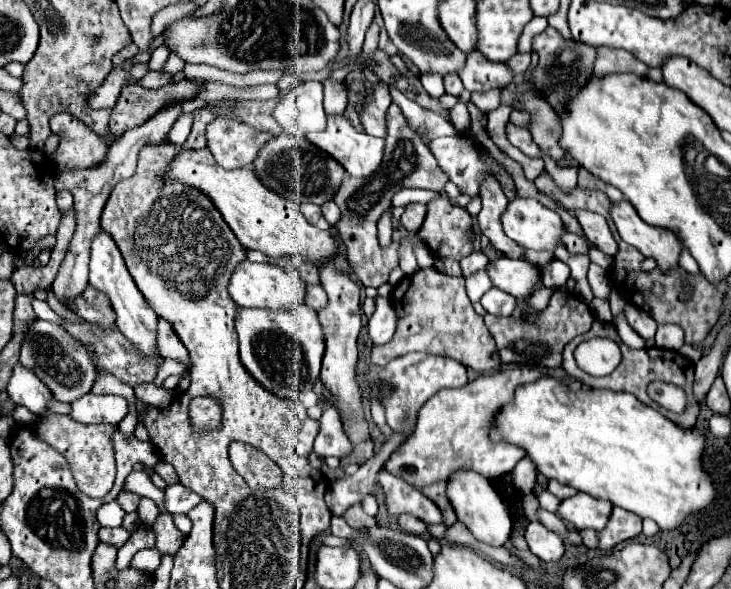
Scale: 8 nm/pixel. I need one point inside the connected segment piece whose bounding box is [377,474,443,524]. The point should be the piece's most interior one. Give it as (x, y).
(400, 498)

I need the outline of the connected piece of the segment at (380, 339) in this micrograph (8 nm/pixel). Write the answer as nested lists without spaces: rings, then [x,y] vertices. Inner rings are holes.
[[[377,296],[375,302],[377,302],[377,310],[369,318],[367,330],[369,330],[369,338],[371,338],[373,346],[383,346],[393,338],[393,332],[397,326],[397,314],[393,312],[387,298]]]

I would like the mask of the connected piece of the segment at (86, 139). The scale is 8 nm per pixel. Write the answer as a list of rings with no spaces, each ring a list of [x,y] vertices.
[[[61,112],[53,116],[51,132],[61,138],[53,156],[57,170],[87,170],[99,166],[107,158],[107,140],[93,134],[79,118]]]

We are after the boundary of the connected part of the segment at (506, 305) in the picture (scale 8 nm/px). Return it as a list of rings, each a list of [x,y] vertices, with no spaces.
[[[491,288],[483,294],[481,306],[493,316],[511,316],[517,308],[517,298],[509,296],[507,292],[501,292],[499,288]]]

